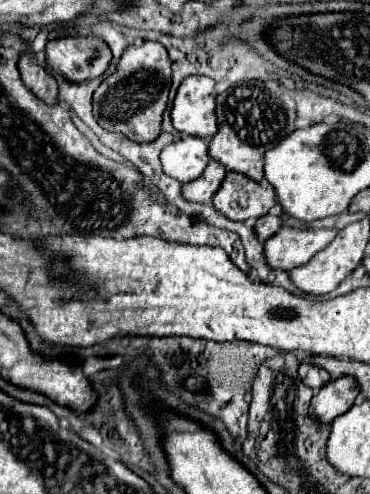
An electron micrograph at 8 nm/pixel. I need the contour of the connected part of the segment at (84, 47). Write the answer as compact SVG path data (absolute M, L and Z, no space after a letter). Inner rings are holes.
M59 38L47 42L45 62L69 82L85 82L107 70L111 50L99 38Z

